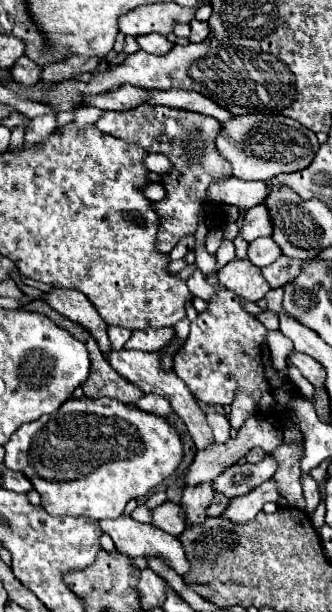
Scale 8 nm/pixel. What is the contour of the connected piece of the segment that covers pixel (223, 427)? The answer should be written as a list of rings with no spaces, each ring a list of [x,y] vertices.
[[[210,412],[206,414],[206,420],[208,420],[208,426],[212,428],[212,434],[214,434],[214,442],[226,442],[230,438],[230,422],[224,414],[218,414],[218,412]]]

